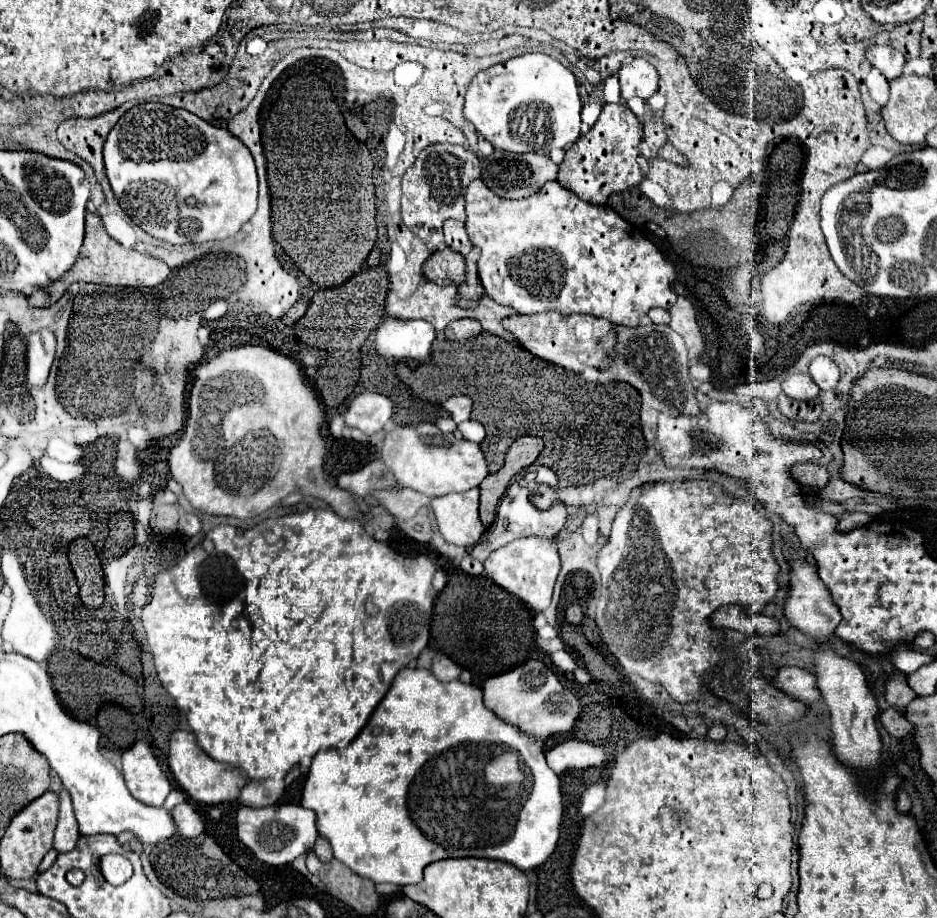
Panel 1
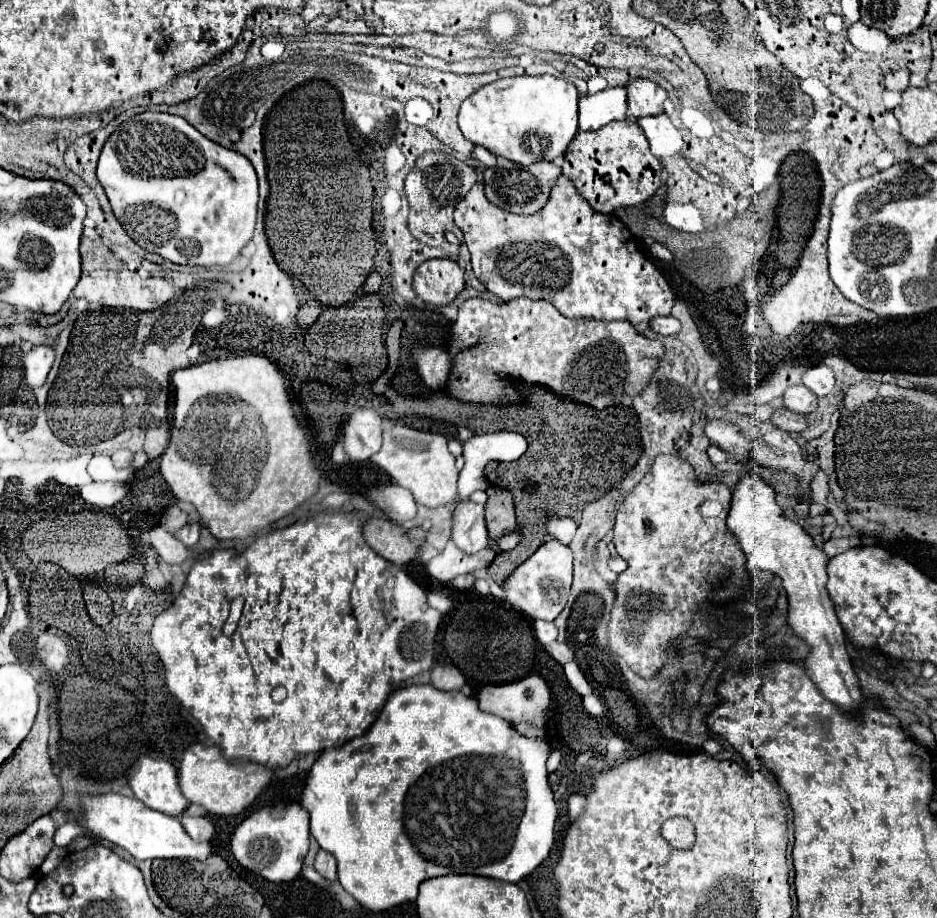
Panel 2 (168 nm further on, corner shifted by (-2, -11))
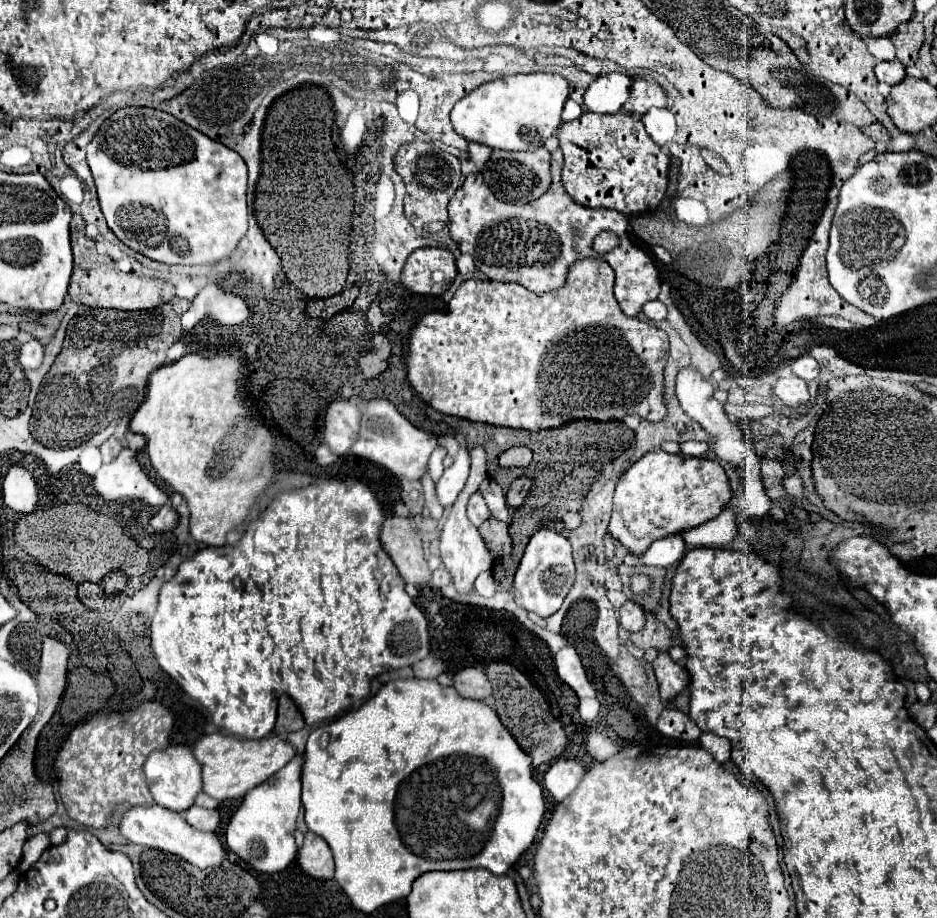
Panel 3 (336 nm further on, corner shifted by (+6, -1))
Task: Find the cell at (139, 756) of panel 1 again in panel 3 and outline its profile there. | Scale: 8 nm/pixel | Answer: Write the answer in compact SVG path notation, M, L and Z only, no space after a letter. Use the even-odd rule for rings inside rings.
M169 746L167 750L157 750L151 754L143 766L149 790L153 800L169 810L185 812L195 804L197 794L201 792L201 764L193 758L193 750L189 746Z

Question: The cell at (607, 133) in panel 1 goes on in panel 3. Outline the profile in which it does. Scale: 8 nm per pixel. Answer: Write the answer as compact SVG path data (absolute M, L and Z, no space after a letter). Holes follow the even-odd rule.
M585 112L577 120L563 122L559 126L557 138L561 142L561 150L565 156L563 186L577 204L587 208L611 208L625 216L647 214L657 210L667 192L669 156L653 142L653 138L649 138L649 134L645 134L645 126L641 126L641 120L637 116L629 114L601 116Z

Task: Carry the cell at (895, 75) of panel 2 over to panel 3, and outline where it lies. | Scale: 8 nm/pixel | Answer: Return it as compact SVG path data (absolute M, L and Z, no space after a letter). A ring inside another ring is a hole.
M889 60L889 62L879 62L875 66L875 76L879 82L885 82L889 86L899 84L907 74L905 74L905 66L899 60Z

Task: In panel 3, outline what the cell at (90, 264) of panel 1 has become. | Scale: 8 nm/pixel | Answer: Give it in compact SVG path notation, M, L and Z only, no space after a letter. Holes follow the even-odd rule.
M83 218L71 220L71 248L75 258L75 268L71 276L69 296L73 302L81 302L91 308L113 308L113 310L145 310L157 308L175 296L175 286L155 278L137 278L135 274L125 274L117 264L95 250L95 242L85 234Z

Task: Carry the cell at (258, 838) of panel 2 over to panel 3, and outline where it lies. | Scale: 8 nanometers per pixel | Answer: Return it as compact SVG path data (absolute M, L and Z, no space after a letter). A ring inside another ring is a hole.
M297 754L285 768L281 768L275 776L271 776L261 786L253 788L245 794L243 804L231 818L225 840L227 846L253 868L273 874L285 870L297 854L295 848L295 820L301 808L301 770L303 770L303 754Z

